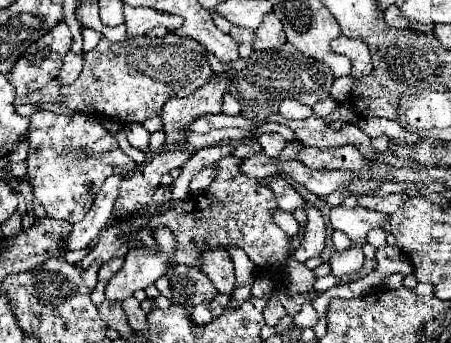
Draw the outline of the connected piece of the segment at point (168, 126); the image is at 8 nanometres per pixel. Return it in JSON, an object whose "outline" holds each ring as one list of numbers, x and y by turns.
{"outline":[[213,73,213,77,195,93,187,97,171,97,165,101,161,119,167,147,173,147,185,139,185,129,195,117,221,111,221,97,227,89,227,81,229,79,225,73]]}

